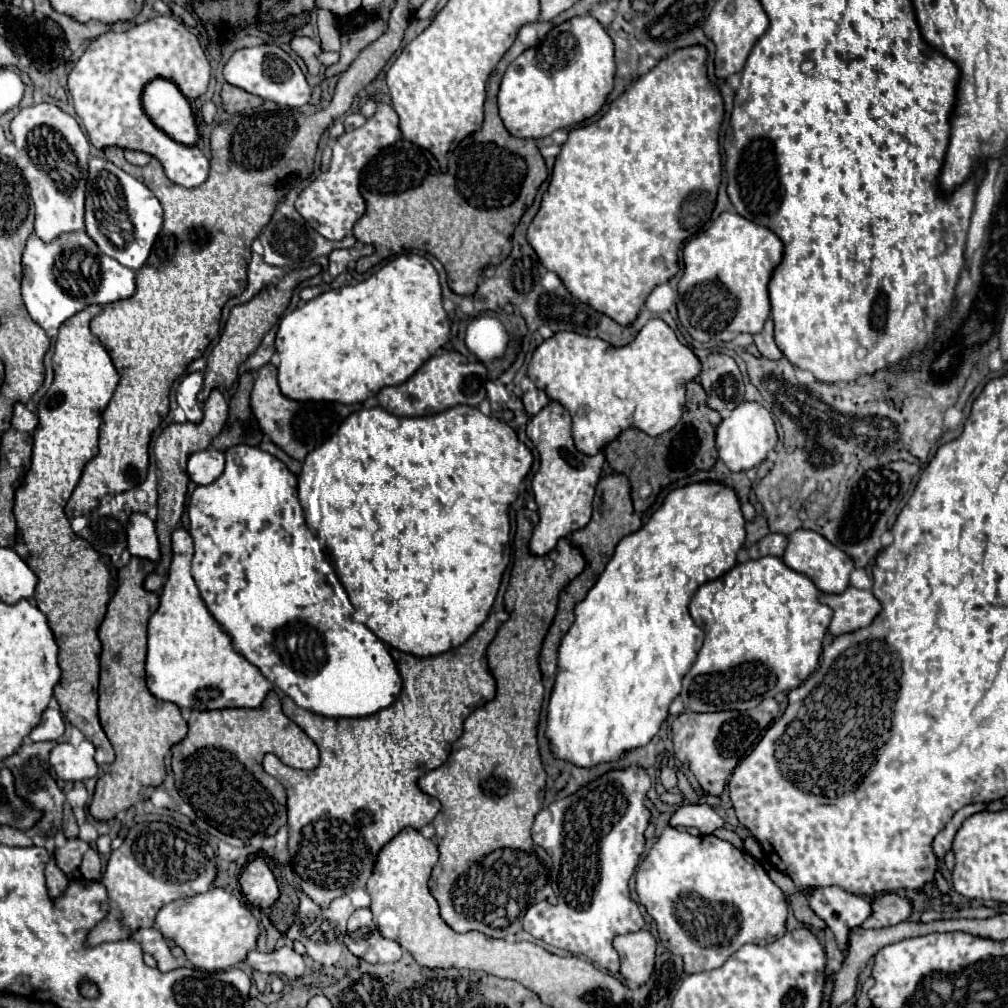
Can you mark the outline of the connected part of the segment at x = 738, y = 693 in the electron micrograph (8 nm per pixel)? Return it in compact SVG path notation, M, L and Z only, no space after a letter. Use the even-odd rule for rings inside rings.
M776 556L736 564L724 576L700 586L690 602L690 616L704 630L706 640L694 666L682 680L690 696L686 708L692 712L750 710L766 698L800 686L818 666L822 640L832 620L832 610L824 606L818 596L818 588L806 574L794 572Z

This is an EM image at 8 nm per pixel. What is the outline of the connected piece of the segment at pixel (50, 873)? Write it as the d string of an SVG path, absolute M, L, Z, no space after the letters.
M54 856L50 858L50 862L48 862L48 866L46 866L46 882L48 882L48 890L50 890L50 896L52 896L52 898L60 896L60 894L64 892L66 884L68 884L68 878L66 878L66 874L56 866Z

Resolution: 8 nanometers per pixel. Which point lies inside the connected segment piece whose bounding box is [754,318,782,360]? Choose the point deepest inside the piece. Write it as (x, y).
(764, 340)

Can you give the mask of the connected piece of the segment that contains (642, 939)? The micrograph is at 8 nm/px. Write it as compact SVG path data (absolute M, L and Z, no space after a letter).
M640 930L614 938L614 948L620 954L620 974L628 984L642 986L648 982L654 960L656 960L656 940L650 932Z

